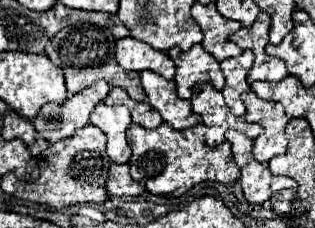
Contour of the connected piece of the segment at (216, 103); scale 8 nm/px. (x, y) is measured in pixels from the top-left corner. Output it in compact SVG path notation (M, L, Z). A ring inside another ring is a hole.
M198 84L192 92L192 110L200 114L202 122L208 126L206 132L206 144L208 146L220 146L224 142L224 134L230 128L236 128L240 132L246 130L248 122L242 118L236 118L228 106L224 104L222 92L212 88L210 84Z

